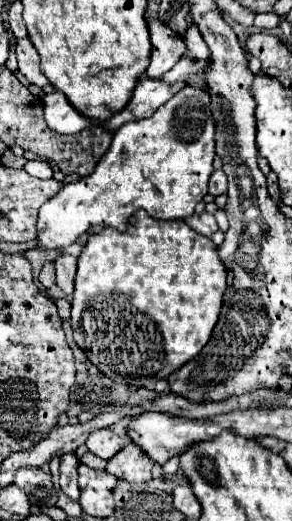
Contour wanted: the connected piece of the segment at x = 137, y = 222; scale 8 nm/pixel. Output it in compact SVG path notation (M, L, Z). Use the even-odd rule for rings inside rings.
M139 209L131 215L123 233L105 227L89 235L79 255L75 291L71 295L73 339L95 367L117 383L139 377L167 379L207 345L221 311L225 289L227 271L211 239L193 233L185 221L159 221Z

